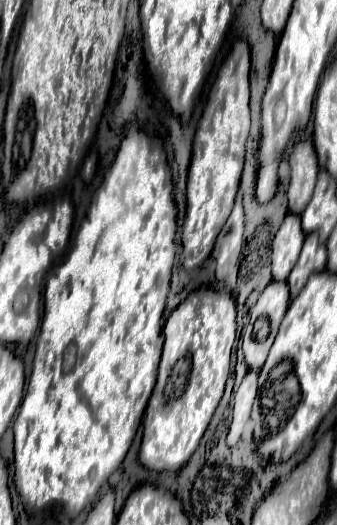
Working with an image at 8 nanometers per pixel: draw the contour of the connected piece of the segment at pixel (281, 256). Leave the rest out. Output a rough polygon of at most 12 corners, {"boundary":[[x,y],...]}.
{"boundary":[[288,213],[272,245],[274,281],[294,269],[304,231]]}

